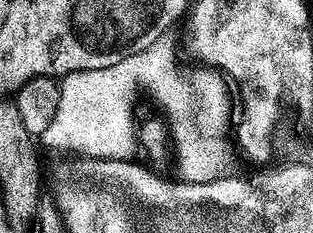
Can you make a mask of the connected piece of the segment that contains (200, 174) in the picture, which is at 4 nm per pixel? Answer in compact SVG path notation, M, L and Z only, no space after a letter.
M162 36L150 47L114 63L114 67L102 67L90 71L78 71L70 73L60 81L60 98L58 99L58 111L54 111L54 120L50 127L42 135L52 149L68 149L69 154L82 157L109 157L119 161L131 161L137 155L138 150L138 126L132 121L133 94L136 93L135 85L144 85L143 89L151 90L152 96L160 101L168 109L172 122L167 125L167 132L170 134L171 144L176 144L176 169L181 178L194 183L206 183L216 181L219 177L225 176L232 165L232 153L234 147L226 143L224 139L228 136L224 132L225 114L230 110L225 104L225 92L222 86L208 76L206 67L187 73L186 70L176 66L174 49L167 36Z

